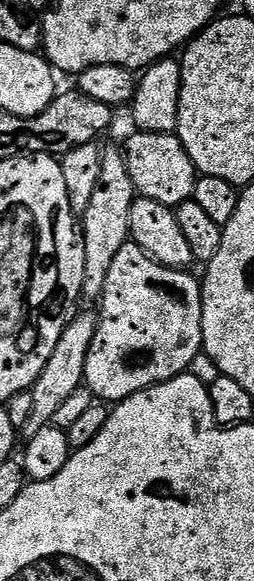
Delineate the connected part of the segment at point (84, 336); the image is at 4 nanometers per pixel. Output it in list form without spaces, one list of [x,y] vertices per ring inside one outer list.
[[[94,309],[76,313],[71,323],[65,328],[61,340],[57,340],[57,348],[53,348],[53,356],[49,356],[49,364],[37,376],[34,386],[29,393],[33,396],[33,412],[29,416],[25,427],[28,435],[36,434],[42,426],[54,423],[57,411],[61,409],[61,403],[73,392],[77,392],[79,386],[84,385],[85,360],[89,356],[89,348],[93,344],[93,336],[99,327],[99,315]]]

